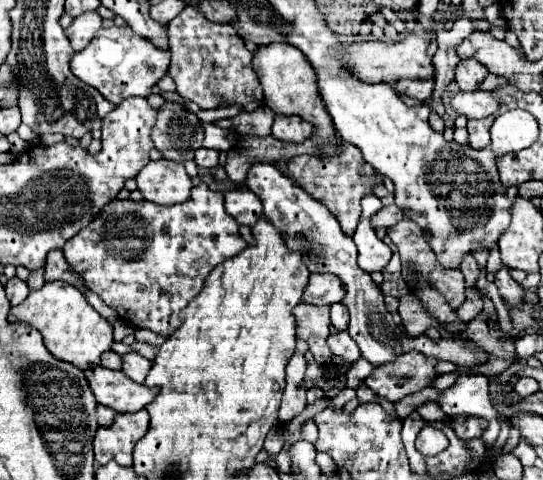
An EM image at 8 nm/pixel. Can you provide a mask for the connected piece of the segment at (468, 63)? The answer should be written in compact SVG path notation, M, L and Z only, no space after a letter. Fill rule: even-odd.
M466 57L460 59L456 73L454 73L454 83L460 87L460 91L476 91L476 85L486 77L488 69L480 65L478 59Z

